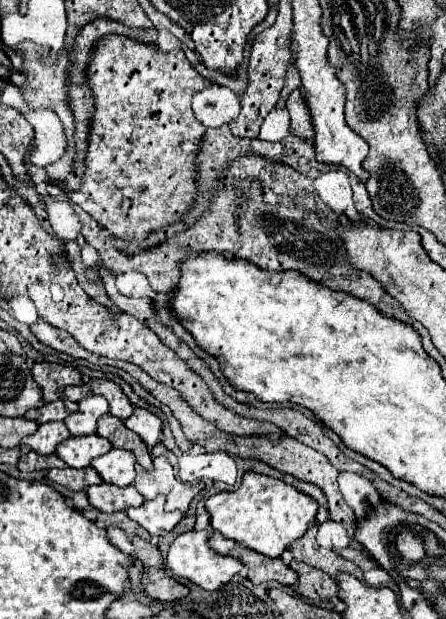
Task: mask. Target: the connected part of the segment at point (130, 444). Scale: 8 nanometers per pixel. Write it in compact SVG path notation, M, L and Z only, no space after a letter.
M104 414L98 422L98 436L106 438L112 442L114 448L124 448L124 450L132 450L138 464L144 470L152 470L152 458L150 458L150 450L144 446L144 442L140 440L138 434L132 434L122 420L118 420L112 414Z

